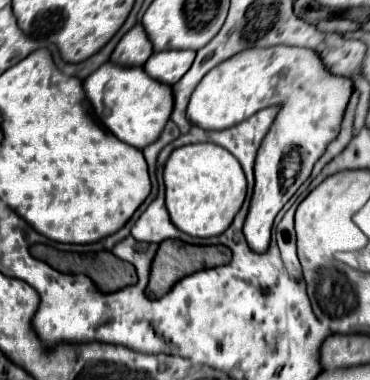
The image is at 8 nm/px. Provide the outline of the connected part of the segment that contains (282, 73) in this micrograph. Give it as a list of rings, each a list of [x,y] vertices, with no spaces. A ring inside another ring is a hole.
[[[286,45],[240,51],[236,57],[226,59],[224,63],[214,67],[210,73],[206,73],[206,77],[202,77],[202,81],[194,89],[190,103],[188,103],[186,117],[192,125],[198,125],[206,131],[220,131],[220,129],[232,127],[254,115],[260,109],[264,109],[264,107],[282,105],[272,129],[268,131],[268,135],[264,137],[260,145],[260,151],[257,152],[254,163],[256,182],[252,199],[250,199],[250,209],[248,209],[246,221],[244,221],[244,237],[246,237],[248,247],[254,253],[266,253],[276,213],[298,191],[298,187],[310,177],[312,167],[320,159],[320,155],[326,151],[326,145],[332,139],[336,139],[350,95],[352,95],[352,81],[350,79],[330,75],[326,71],[326,67],[320,65],[320,57],[316,53],[312,53],[310,49],[294,49],[294,47],[286,47]],[[292,153],[300,155],[302,161],[284,161]]]

